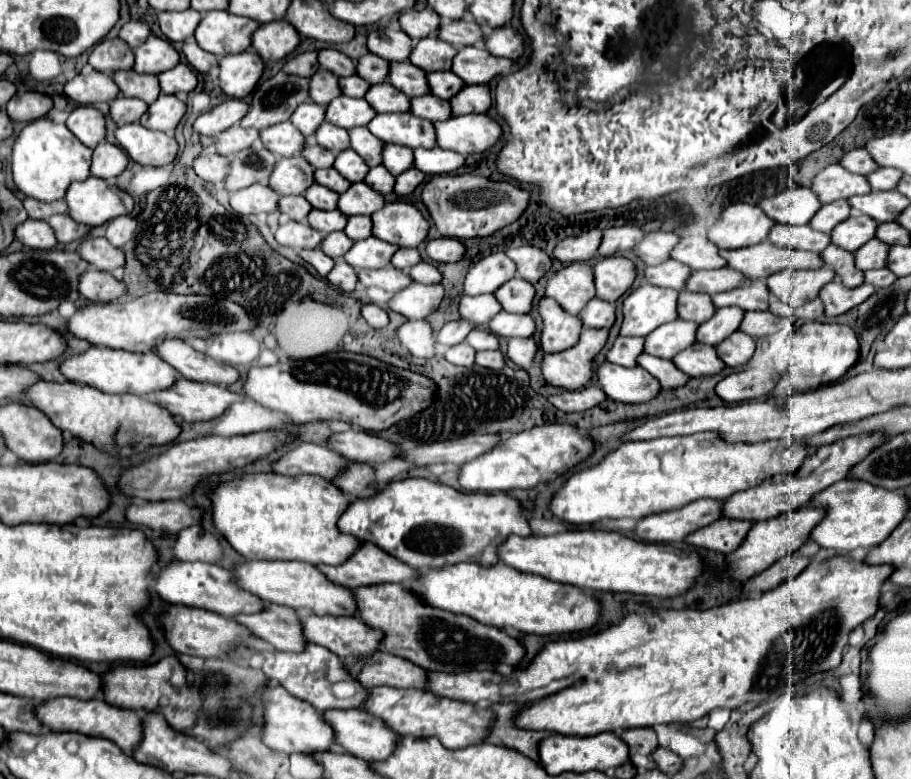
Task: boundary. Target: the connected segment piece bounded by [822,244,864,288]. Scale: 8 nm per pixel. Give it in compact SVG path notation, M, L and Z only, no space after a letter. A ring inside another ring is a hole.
M830 244L824 252L822 252L822 260L826 262L826 266L832 266L838 274L838 278L844 282L844 286L848 288L856 288L860 284L864 284L864 272L856 268L854 264L854 254L848 250L842 250L834 244Z

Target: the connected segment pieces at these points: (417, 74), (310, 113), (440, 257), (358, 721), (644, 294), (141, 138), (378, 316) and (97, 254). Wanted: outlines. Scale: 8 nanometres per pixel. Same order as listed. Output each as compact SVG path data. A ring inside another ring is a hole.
M392 62L388 82L410 98L430 94L424 70L420 70L418 66L412 66L410 62Z
M306 102L306 104L300 104L296 108L296 112L292 114L290 122L308 138L312 136L320 124L326 120L326 106L320 106L316 102Z
M438 238L428 242L428 256L436 262L460 262L466 254L466 248L456 238Z
M328 710L324 712L324 718L336 732L336 744L366 762L388 758L402 738L394 734L390 726L384 726L378 718L372 718L372 714L368 716L362 710Z
M644 284L630 292L624 300L622 336L648 336L662 324L678 318L676 312L678 292L672 288L656 288Z
M140 122L118 126L116 138L126 154L140 166L166 166L178 156L178 142L164 132L152 132Z
M374 304L362 306L362 316L366 318L366 322L368 322L372 328L384 328L384 326L388 326L388 322L390 322L388 312L382 310L382 308L378 308L378 306L374 306Z
M84 238L80 244L80 256L104 272L124 266L124 252L112 246L106 238Z

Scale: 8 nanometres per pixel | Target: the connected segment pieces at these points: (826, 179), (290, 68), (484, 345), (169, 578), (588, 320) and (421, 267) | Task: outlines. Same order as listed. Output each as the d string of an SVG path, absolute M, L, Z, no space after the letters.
M830 164L818 172L818 176L812 182L812 190L818 194L818 198L824 204L828 204L828 202L834 202L840 198L868 194L872 188L868 186L866 176L852 174L852 172L844 170L840 164Z
M306 52L306 54L298 54L292 56L286 64L284 64L284 72L286 74L296 74L296 76L312 76L316 70L320 68L318 64L318 52Z
M474 328L466 342L474 348L474 350L498 350L498 336L484 330L484 328Z
M172 562L160 572L158 580L154 582L154 588L158 596L170 604L204 608L204 610L222 614L226 618L234 618L238 614L254 614L266 606L264 600L240 590L240 586L232 582L230 570L216 564L206 564L206 562Z
M592 298L580 314L584 328L612 328L616 322L616 306L600 298Z
M420 262L418 266L410 268L410 276L414 282L420 282L420 284L440 284L442 282L442 274L438 272L438 268L426 262Z

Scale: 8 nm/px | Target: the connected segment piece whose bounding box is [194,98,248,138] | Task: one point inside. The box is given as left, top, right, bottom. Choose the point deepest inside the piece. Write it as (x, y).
(220, 118)

